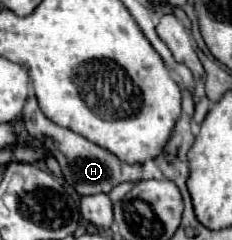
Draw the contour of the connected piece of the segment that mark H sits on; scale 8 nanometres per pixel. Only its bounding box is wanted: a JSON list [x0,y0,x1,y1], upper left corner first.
[24,98,142,196]

